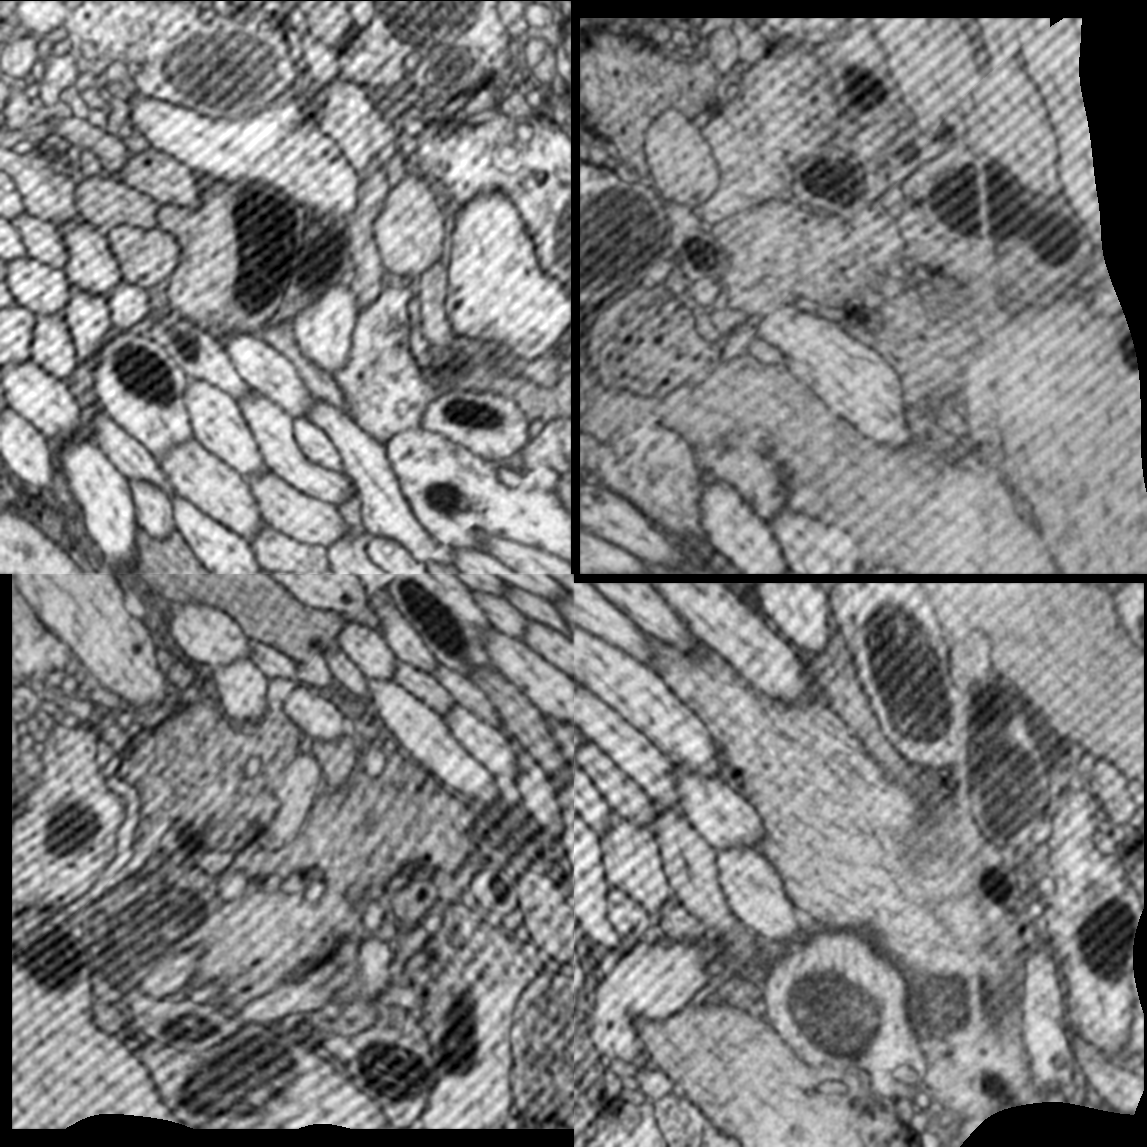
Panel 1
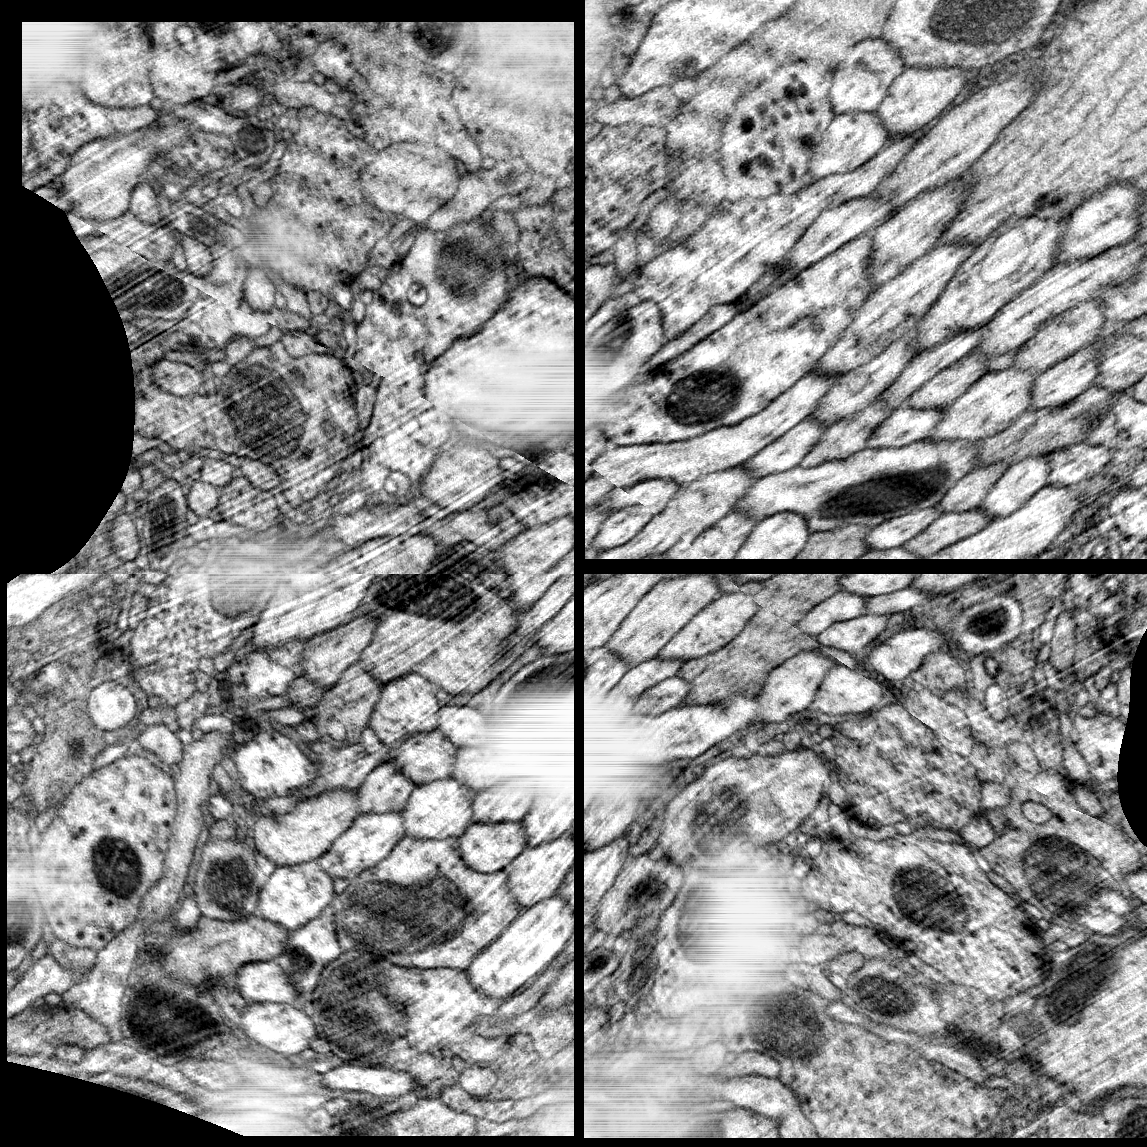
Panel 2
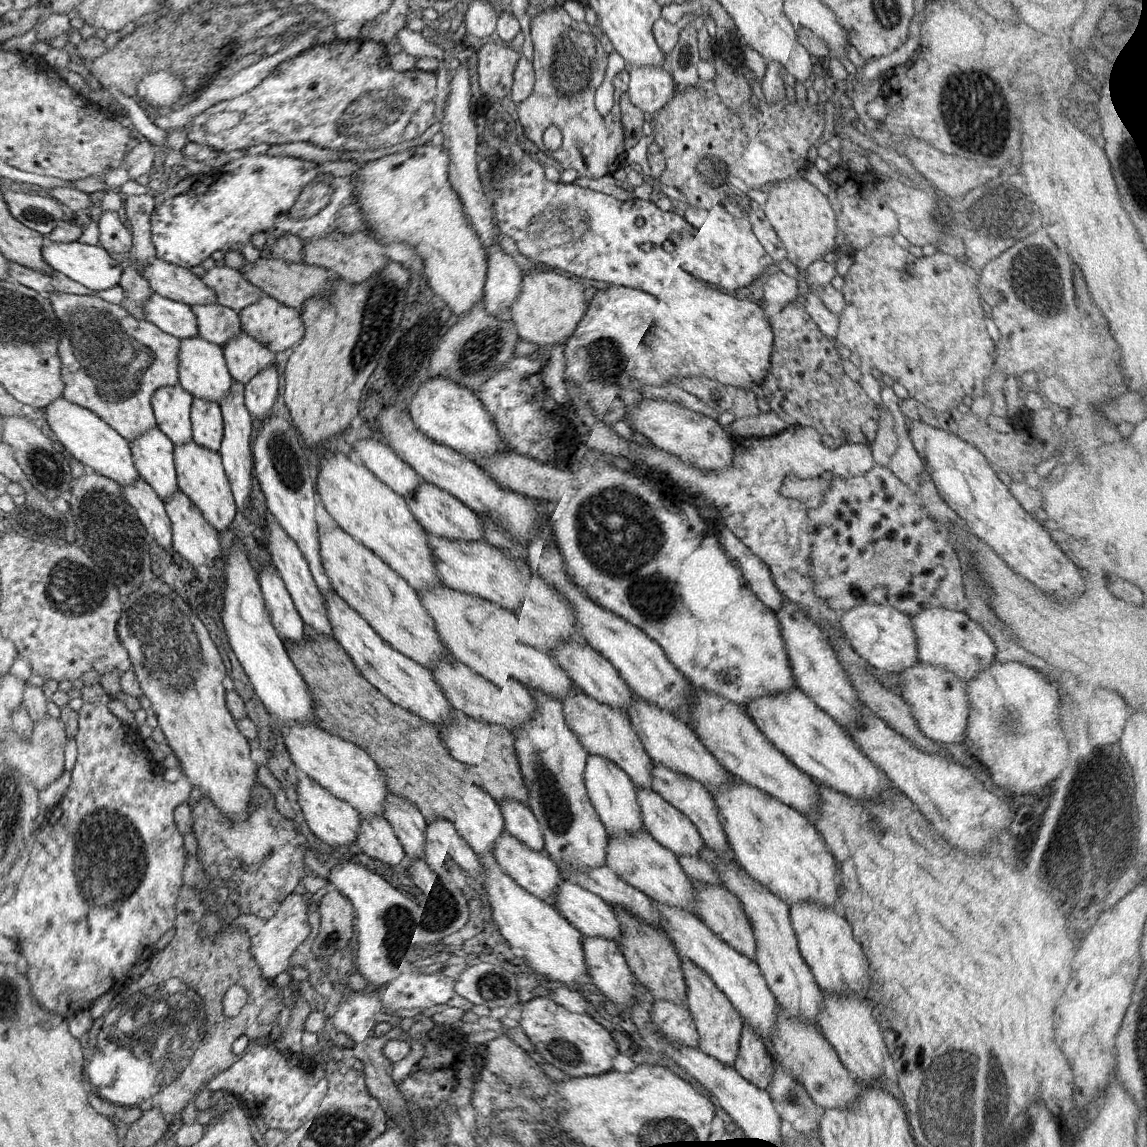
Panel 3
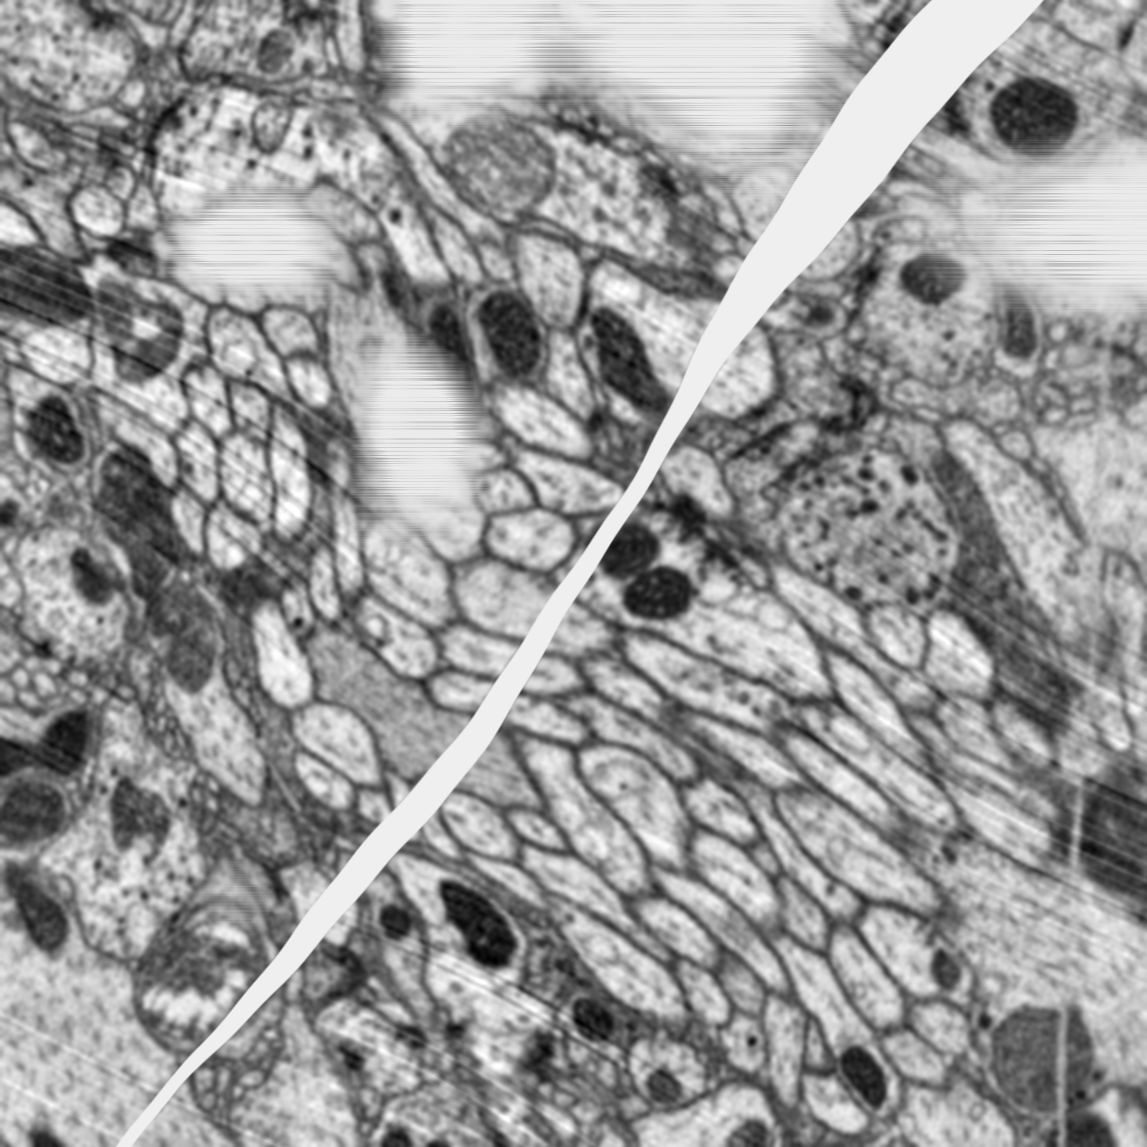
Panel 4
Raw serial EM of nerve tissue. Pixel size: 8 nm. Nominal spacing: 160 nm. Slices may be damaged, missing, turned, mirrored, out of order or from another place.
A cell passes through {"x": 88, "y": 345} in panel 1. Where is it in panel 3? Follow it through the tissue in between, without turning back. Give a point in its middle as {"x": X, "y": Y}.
{"x": 235, "y": 449}

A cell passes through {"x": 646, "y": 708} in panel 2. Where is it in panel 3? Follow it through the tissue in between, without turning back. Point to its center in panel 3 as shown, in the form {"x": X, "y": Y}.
{"x": 285, "y": 617}

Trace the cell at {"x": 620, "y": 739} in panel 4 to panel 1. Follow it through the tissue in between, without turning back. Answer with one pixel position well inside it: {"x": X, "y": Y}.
{"x": 479, "y": 579}

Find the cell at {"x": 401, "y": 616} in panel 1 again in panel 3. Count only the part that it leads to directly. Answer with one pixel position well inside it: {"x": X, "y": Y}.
{"x": 520, "y": 823}

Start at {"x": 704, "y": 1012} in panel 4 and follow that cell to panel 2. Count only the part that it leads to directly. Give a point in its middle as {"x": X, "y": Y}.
{"x": 1073, "y": 465}

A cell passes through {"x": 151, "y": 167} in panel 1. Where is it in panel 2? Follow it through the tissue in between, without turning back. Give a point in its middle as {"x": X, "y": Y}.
{"x": 324, "y": 659}

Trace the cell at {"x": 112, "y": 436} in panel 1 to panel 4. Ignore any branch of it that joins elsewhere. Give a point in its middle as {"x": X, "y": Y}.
{"x": 322, "y": 587}

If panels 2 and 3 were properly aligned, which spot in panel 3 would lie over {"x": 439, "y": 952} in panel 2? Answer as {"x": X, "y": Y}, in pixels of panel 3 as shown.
{"x": 68, "y": 361}

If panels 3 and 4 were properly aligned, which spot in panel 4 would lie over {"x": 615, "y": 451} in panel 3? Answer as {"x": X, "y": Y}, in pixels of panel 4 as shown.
{"x": 615, "y": 474}

